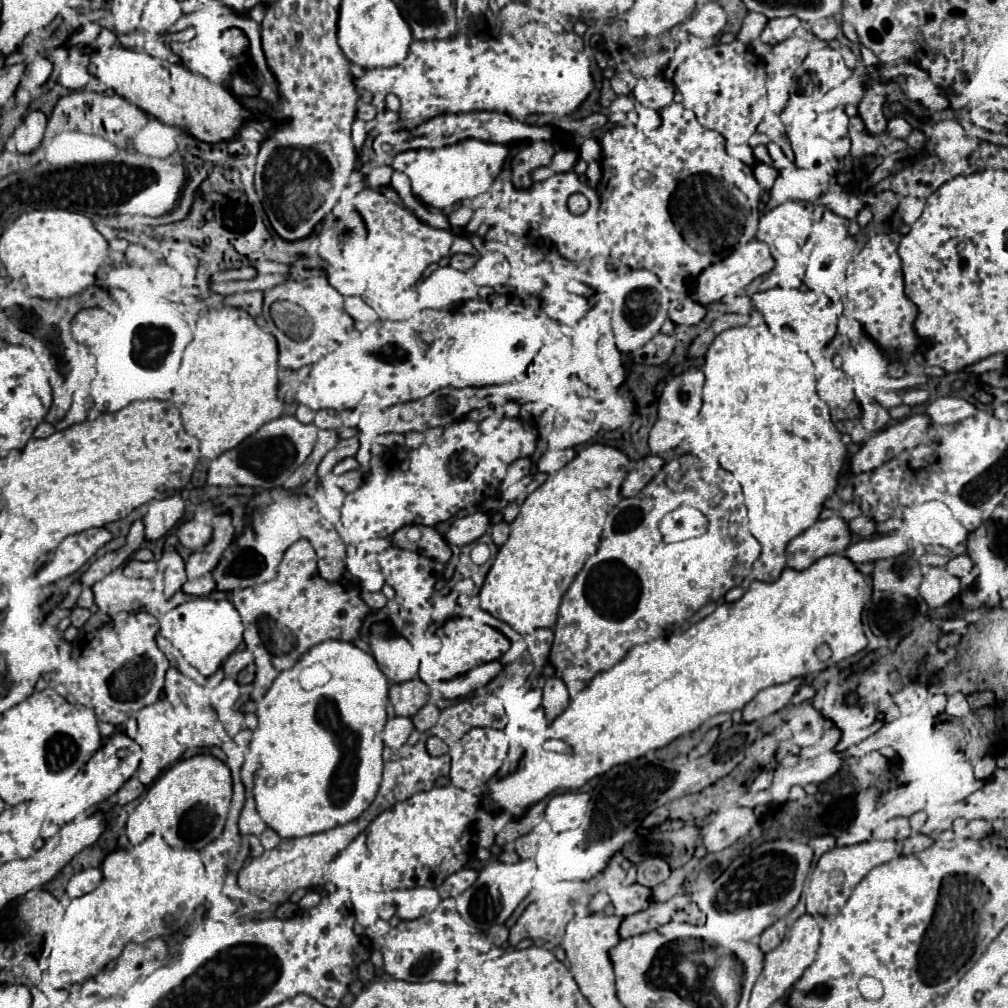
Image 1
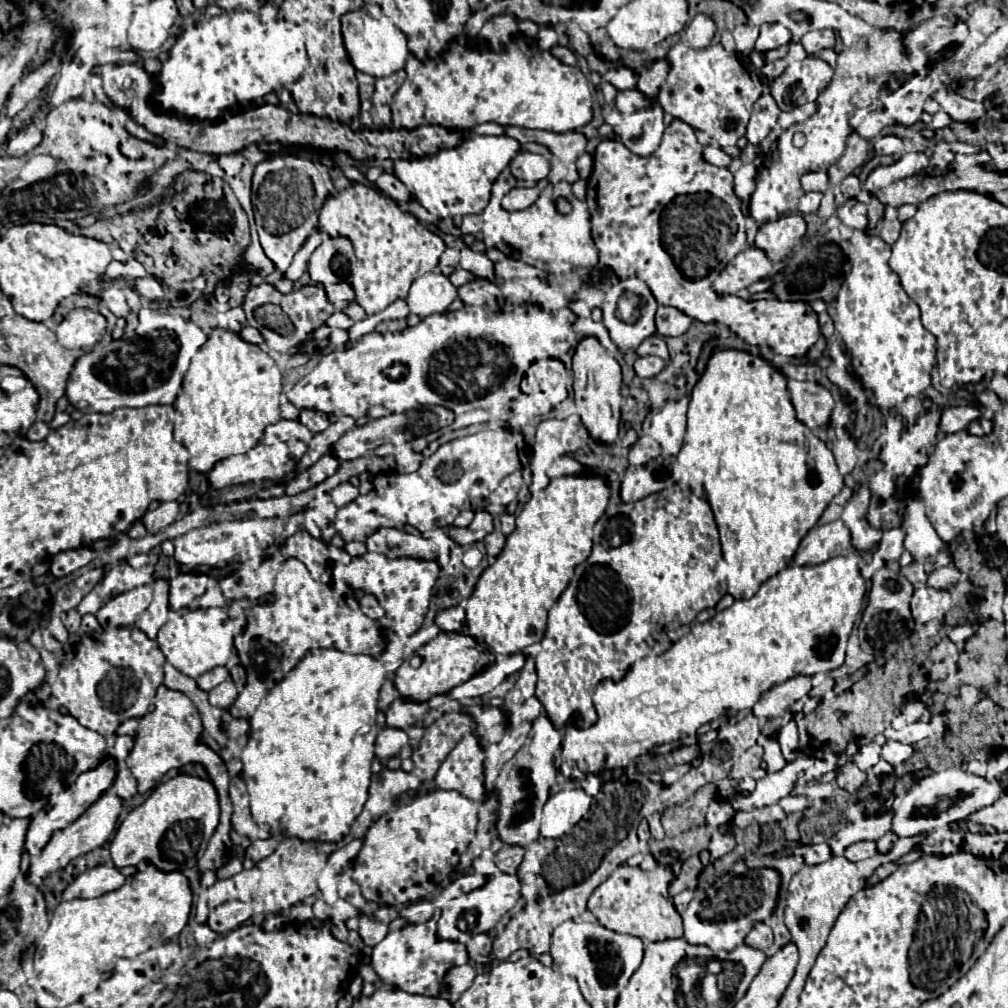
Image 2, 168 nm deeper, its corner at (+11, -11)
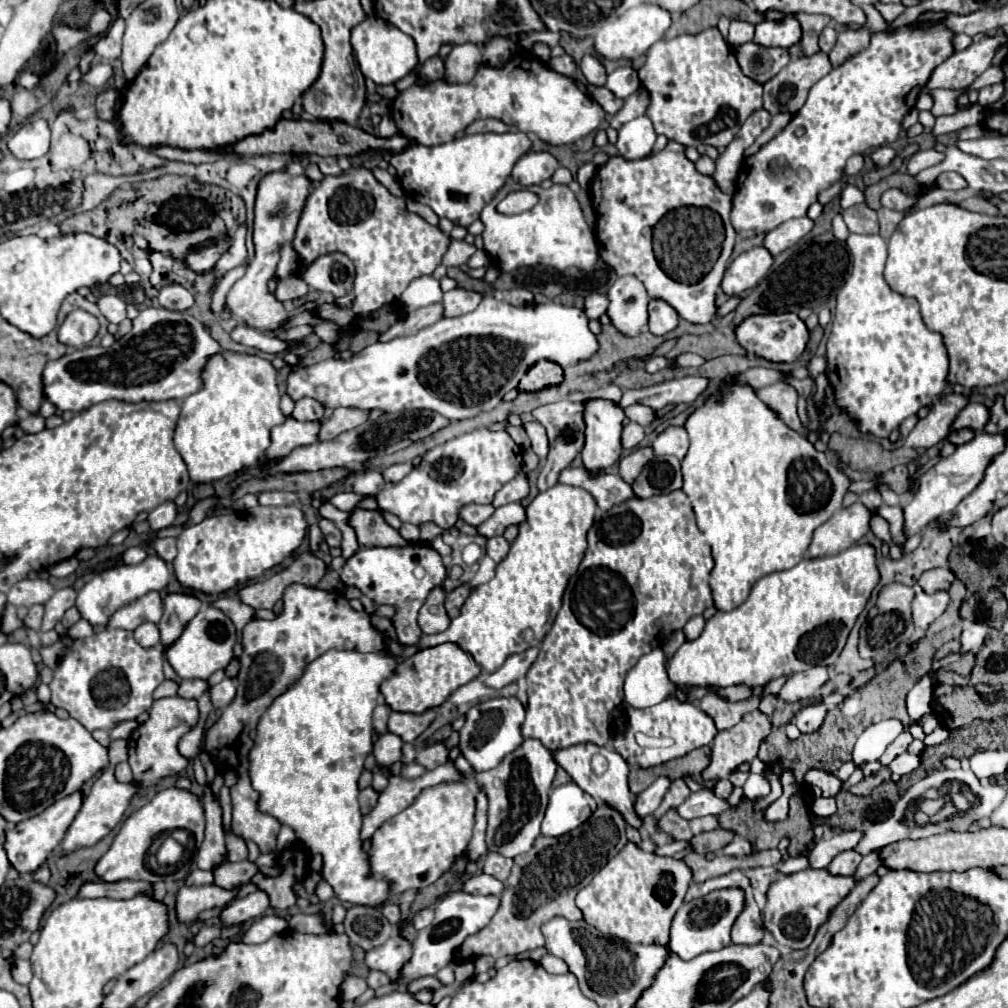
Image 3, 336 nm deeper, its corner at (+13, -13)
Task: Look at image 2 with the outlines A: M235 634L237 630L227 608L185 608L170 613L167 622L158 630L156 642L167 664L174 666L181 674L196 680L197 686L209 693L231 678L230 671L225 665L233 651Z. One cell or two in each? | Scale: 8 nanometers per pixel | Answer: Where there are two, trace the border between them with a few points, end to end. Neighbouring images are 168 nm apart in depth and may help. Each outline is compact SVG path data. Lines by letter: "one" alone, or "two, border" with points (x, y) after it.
A: two, border (224, 666), (218, 665), (208, 669), (195, 679)

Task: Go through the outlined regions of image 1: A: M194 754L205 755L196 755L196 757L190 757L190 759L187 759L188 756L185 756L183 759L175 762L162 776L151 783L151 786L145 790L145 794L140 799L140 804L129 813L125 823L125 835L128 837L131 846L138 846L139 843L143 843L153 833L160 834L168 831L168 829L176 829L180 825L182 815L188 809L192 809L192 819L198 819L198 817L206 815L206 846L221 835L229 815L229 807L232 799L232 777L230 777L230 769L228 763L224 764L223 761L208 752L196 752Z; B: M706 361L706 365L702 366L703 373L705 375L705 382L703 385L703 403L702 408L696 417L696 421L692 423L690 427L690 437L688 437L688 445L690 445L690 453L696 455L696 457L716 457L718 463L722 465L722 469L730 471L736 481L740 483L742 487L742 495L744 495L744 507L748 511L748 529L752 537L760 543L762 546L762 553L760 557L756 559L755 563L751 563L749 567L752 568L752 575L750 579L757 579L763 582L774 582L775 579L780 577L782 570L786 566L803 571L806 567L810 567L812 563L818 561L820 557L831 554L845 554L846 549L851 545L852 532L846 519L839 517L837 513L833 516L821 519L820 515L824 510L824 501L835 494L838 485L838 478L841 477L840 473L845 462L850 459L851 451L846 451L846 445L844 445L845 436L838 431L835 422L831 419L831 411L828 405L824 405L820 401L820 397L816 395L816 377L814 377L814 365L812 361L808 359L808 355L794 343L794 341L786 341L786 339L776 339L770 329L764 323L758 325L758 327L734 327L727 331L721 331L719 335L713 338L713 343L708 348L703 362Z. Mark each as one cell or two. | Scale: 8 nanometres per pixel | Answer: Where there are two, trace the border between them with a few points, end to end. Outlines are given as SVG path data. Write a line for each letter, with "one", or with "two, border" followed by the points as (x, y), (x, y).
A: one
B: two, border (819, 517), (787, 544), (784, 556), (786, 565)

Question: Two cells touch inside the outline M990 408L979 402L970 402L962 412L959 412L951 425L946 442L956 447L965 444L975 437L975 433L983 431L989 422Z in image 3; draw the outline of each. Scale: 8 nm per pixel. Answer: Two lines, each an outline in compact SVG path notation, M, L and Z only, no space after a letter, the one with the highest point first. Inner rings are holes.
M970 402L962 412L959 412L950 431L970 428L971 431L981 432L989 422L990 408L979 402Z
M963 428L960 430L949 431L949 435L946 437L946 442L955 445L956 447L965 444L967 441L972 440L975 437L975 431L971 431L970 428Z

